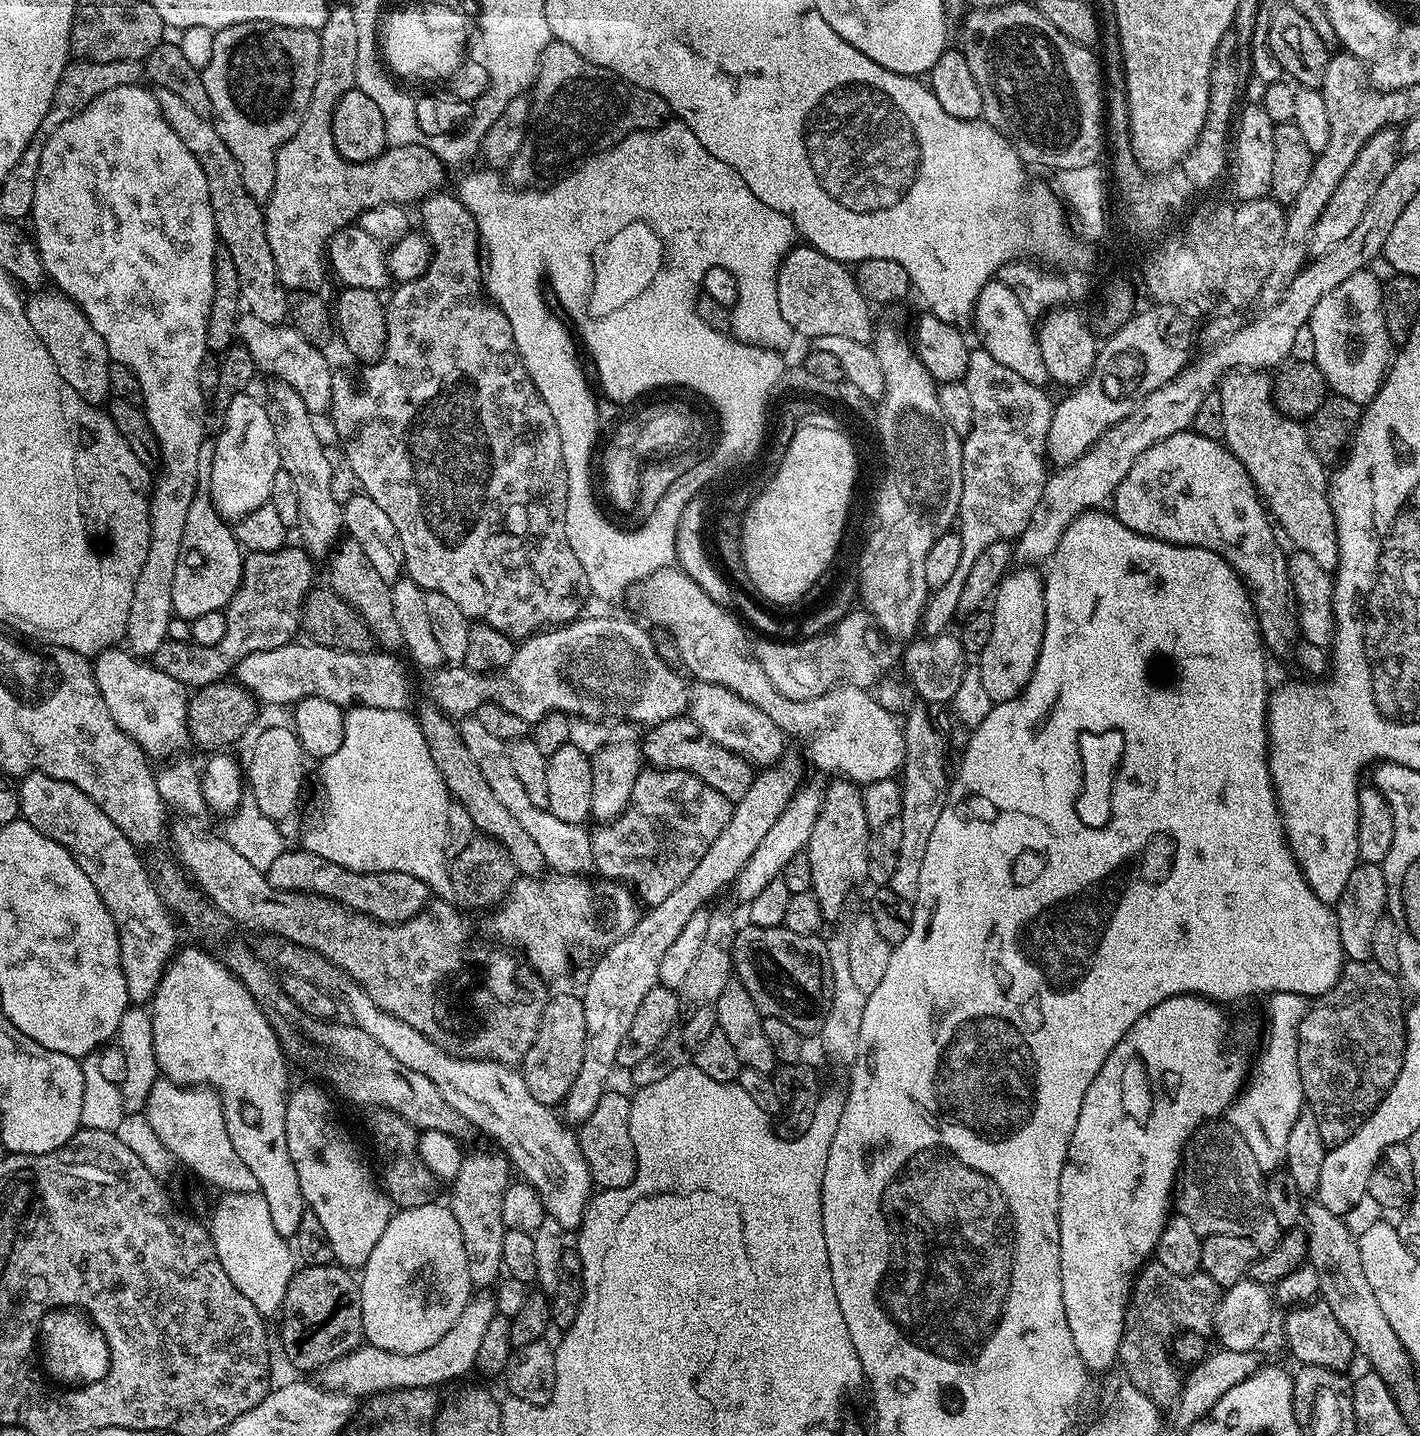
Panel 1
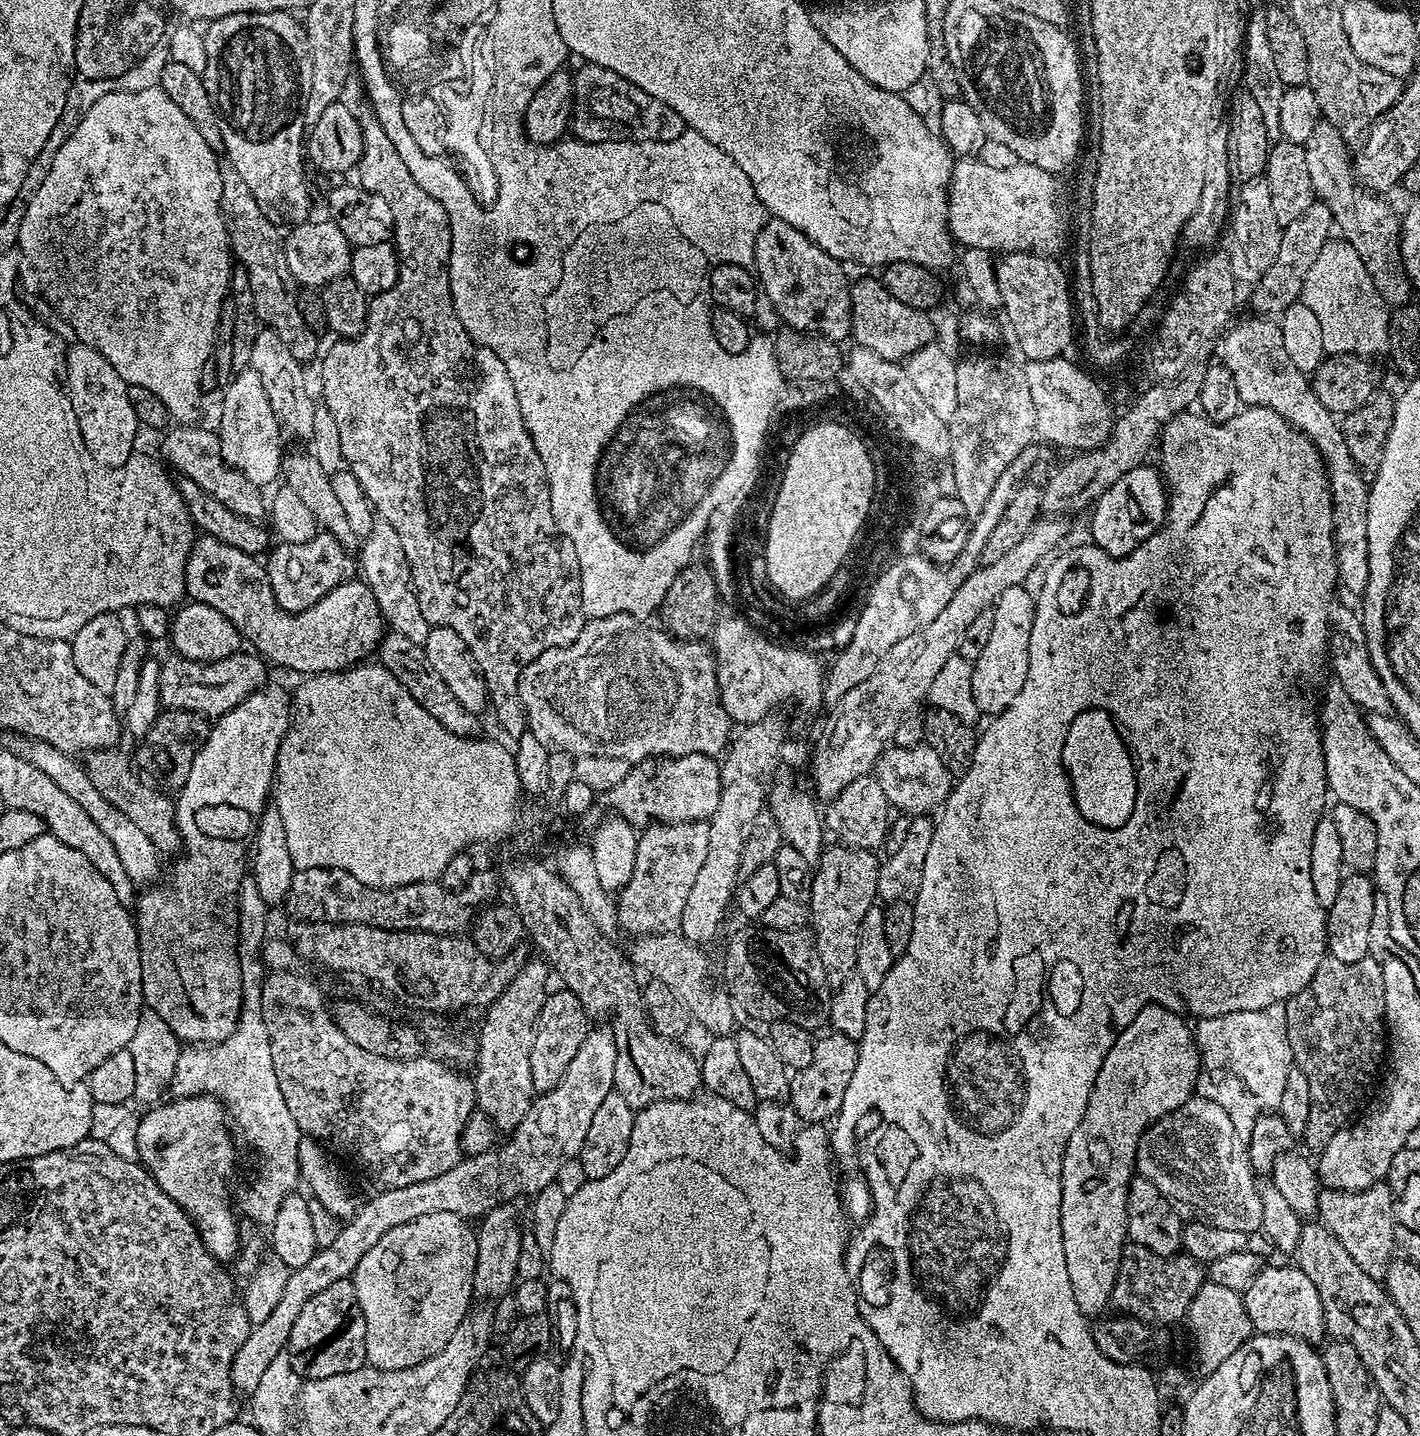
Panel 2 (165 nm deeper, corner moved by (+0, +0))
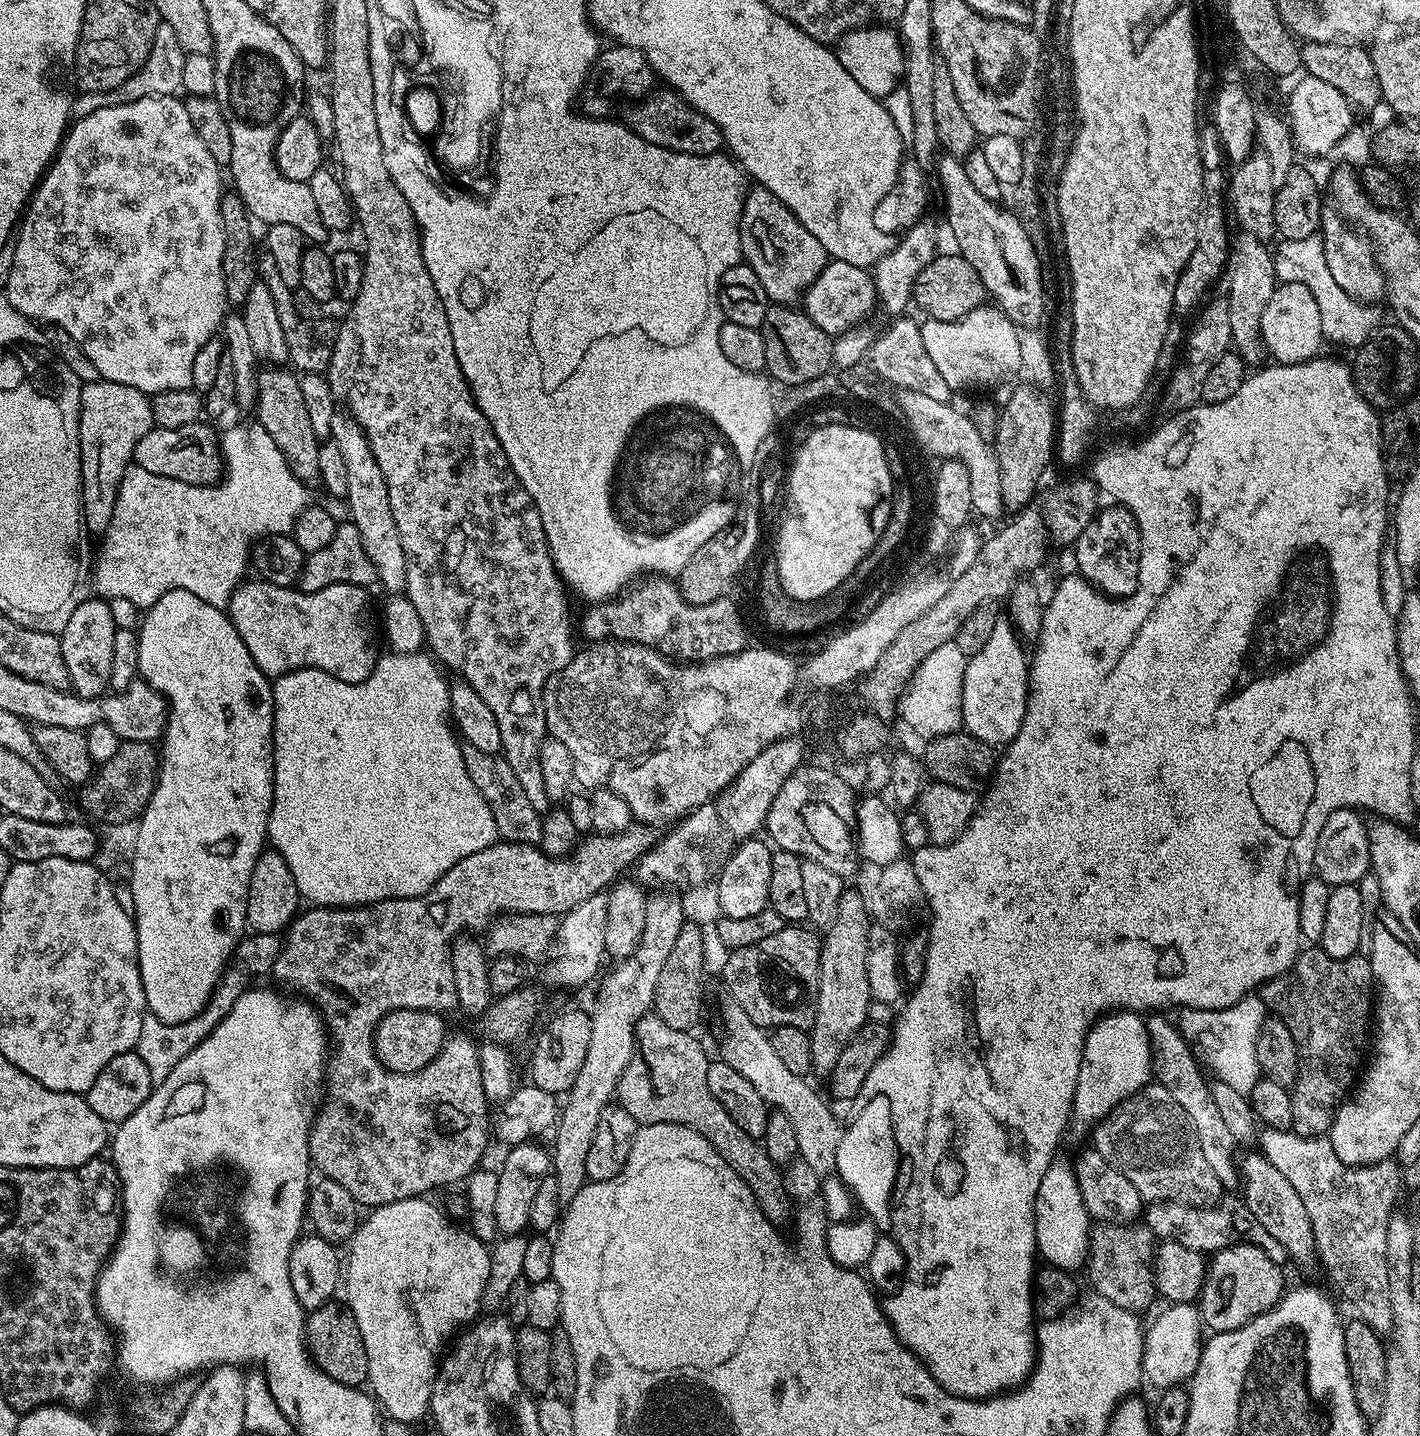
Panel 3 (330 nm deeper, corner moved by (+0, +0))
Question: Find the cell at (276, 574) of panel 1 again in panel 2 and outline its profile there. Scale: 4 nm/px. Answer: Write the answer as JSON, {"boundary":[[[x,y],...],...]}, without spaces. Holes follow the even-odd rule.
{"boundary":[[[318,531],[308,542],[297,545],[280,542],[277,545],[276,549],[273,547],[267,553],[266,567],[276,605],[284,612],[297,613],[306,610],[339,584],[357,579],[357,557],[349,549],[344,548],[342,542],[338,542],[338,538],[334,538],[326,531]]]}

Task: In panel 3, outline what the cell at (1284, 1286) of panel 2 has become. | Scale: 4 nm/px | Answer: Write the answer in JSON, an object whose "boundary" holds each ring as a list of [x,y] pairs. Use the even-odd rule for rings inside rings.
{"boundary":[[[1235,1244],[1215,1253],[1208,1260],[1208,1273],[1204,1275],[1198,1301],[1203,1327],[1209,1333],[1238,1330],[1273,1308],[1286,1291],[1284,1271],[1281,1265],[1270,1262],[1265,1252],[1253,1244]]]}

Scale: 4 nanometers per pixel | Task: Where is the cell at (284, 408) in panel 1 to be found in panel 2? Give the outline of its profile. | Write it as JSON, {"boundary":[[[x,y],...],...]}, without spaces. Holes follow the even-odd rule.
{"boundary":[[[261,327],[257,334],[250,368],[262,378],[263,389],[266,390],[271,409],[274,410],[274,417],[277,418],[281,429],[288,436],[289,434],[297,436],[304,442],[311,441],[318,404],[317,401],[312,401],[312,392],[308,389],[307,378],[304,377],[305,365],[298,358],[294,358],[290,350],[286,350],[282,338],[278,338],[278,334],[274,334],[272,328]]]}

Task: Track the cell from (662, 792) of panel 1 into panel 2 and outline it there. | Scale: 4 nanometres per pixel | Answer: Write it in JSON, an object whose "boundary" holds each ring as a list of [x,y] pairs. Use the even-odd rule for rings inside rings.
{"boundary":[[[674,820],[671,822],[653,822],[639,833],[634,854],[634,872],[630,882],[618,896],[620,923],[635,934],[672,934],[682,922],[682,909],[686,906],[686,897],[694,887],[694,881],[706,862],[706,852],[710,850],[710,834],[703,820]]]}

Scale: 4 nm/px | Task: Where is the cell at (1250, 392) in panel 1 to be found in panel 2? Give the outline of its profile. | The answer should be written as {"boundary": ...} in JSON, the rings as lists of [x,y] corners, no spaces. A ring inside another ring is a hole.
{"boundary":[[[1252,318],[1245,324],[1240,324],[1237,328],[1231,327],[1219,341],[1219,359],[1230,370],[1234,376],[1234,387],[1238,390],[1238,398],[1241,405],[1253,408],[1269,408],[1274,410],[1287,424],[1304,436],[1309,436],[1312,443],[1320,450],[1320,456],[1324,460],[1325,469],[1328,474],[1328,485],[1332,496],[1332,524],[1333,536],[1336,542],[1336,571],[1339,585],[1344,587],[1356,596],[1363,595],[1366,582],[1369,581],[1369,542],[1366,537],[1366,510],[1368,509],[1368,487],[1365,477],[1350,458],[1350,450],[1346,447],[1344,429],[1337,413],[1326,410],[1322,402],[1312,390],[1312,381],[1294,362],[1290,359],[1290,354],[1286,351],[1286,345],[1282,342],[1282,330],[1279,323],[1272,318]]]}

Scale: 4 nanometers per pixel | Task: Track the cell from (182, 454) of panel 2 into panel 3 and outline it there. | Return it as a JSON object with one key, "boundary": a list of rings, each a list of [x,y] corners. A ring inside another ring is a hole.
{"boundary":[[[199,420],[177,429],[153,426],[140,439],[138,446],[134,446],[132,464],[162,478],[174,478],[191,484],[217,483],[225,471],[226,460],[220,450],[217,432],[208,425]]]}

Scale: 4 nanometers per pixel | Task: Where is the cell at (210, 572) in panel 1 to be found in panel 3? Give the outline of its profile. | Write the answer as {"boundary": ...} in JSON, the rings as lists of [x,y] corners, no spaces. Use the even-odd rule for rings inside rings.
{"boundary":[[[263,578],[255,579],[245,579],[240,587],[234,590],[226,611],[232,619],[232,624],[238,630],[238,638],[242,638],[242,642],[246,642],[246,650],[250,650],[250,658],[254,658],[254,662],[264,671],[265,676],[275,678],[285,676],[287,672],[297,672],[299,668],[317,668],[342,682],[350,682],[351,684],[357,684],[366,678],[370,678],[378,659],[378,651],[376,652],[378,628],[377,625],[376,628],[372,625],[372,604],[368,601],[369,589],[367,587],[358,584],[335,584],[334,586],[326,586],[317,592],[302,592],[295,587],[283,588],[282,586],[272,585],[270,581]]]}

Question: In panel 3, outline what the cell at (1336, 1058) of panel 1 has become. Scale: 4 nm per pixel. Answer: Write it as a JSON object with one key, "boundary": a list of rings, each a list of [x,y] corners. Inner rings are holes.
{"boundary":[[[1308,946],[1281,976],[1275,976],[1274,979],[1265,982],[1259,989],[1258,995],[1275,1015],[1286,1022],[1286,1026],[1290,1026],[1290,1034],[1294,1034],[1294,1042],[1298,1050],[1300,1059],[1298,1078],[1290,1088],[1291,1131],[1297,1132],[1299,1136],[1327,1136],[1336,1117],[1336,1111],[1349,1095],[1366,1060],[1364,1043],[1367,1040],[1369,1043],[1370,1021],[1374,1016],[1372,963],[1364,954],[1350,958],[1330,958],[1330,954],[1326,954],[1320,947]]]}

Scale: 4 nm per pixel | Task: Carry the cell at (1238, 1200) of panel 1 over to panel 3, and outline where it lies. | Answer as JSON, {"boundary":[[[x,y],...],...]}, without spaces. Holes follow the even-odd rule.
{"boundary":[[[1149,1082],[1132,1096],[1127,1096],[1121,1104],[1108,1111],[1108,1115],[1091,1129],[1090,1137],[1096,1151],[1104,1160],[1107,1167],[1118,1170],[1130,1178],[1134,1190],[1143,1196],[1145,1201],[1173,1200],[1189,1204],[1195,1208],[1210,1208],[1220,1203],[1225,1195],[1225,1188],[1218,1182],[1214,1170],[1210,1170],[1210,1162],[1202,1155],[1202,1146],[1198,1146],[1198,1138],[1192,1129],[1188,1116],[1174,1102],[1174,1094],[1166,1090],[1166,1086]]]}

